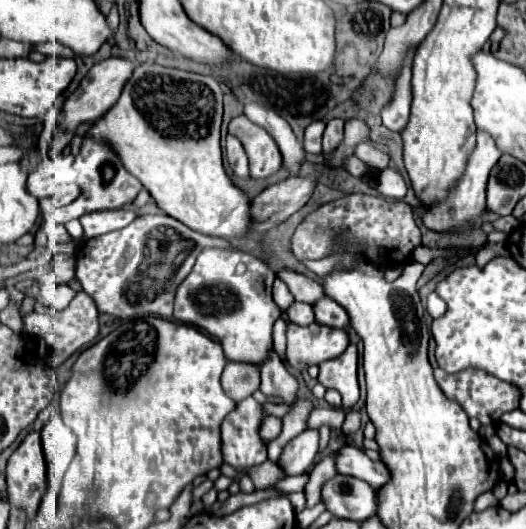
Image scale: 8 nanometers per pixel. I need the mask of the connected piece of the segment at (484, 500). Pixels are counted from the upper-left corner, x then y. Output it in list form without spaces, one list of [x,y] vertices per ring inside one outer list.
[[[487,491],[476,500],[476,504],[474,504],[474,510],[476,512],[480,512],[480,510],[486,510],[486,508],[490,508],[490,506],[496,506],[498,504],[498,500],[494,498],[494,494],[492,491]]]

